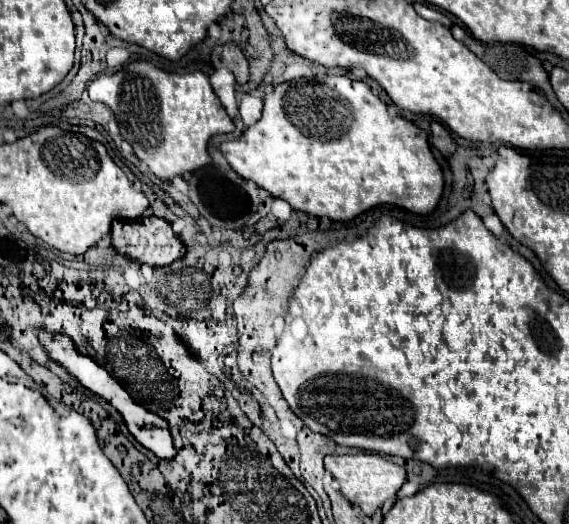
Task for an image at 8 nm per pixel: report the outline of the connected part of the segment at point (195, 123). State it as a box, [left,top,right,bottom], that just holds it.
[88,61,234,183]

